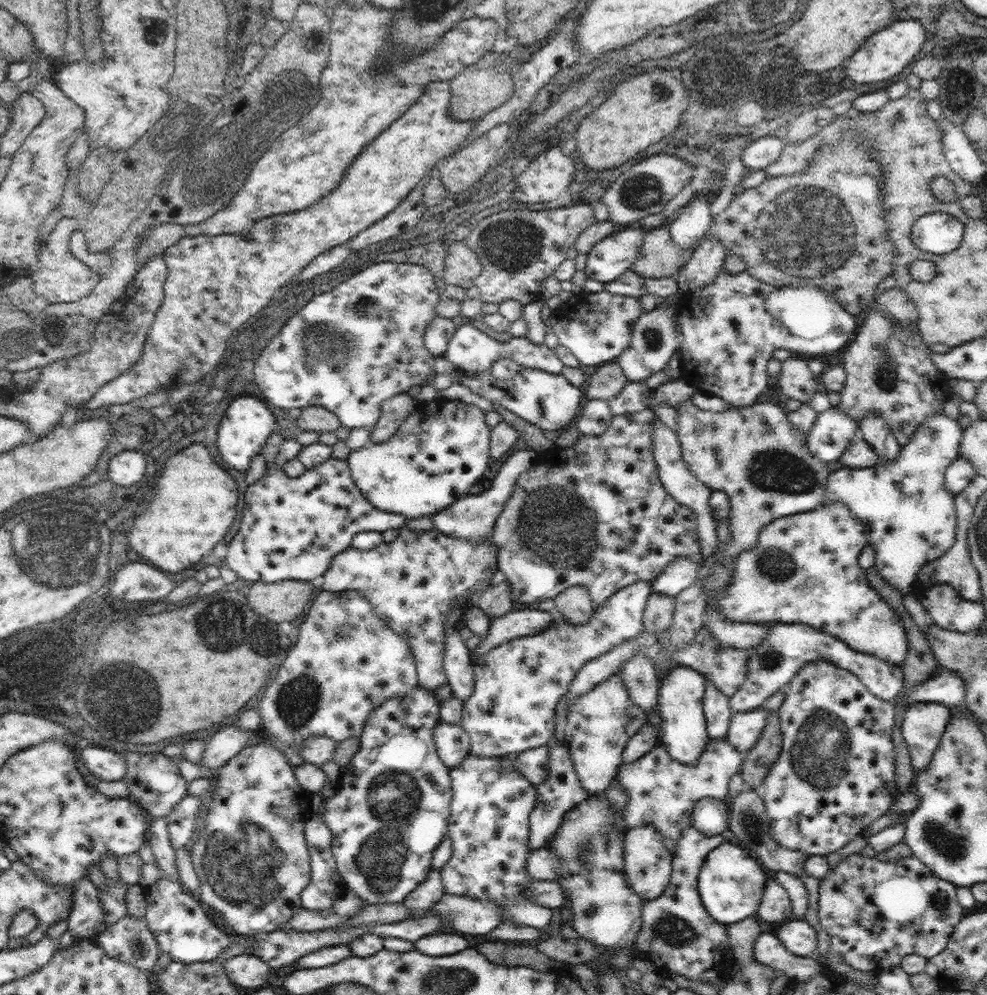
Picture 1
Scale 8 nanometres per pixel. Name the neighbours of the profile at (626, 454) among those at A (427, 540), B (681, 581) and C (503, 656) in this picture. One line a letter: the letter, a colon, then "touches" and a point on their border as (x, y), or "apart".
A: touches (496, 557)
B: touches (673, 562)
C: touches (623, 588)

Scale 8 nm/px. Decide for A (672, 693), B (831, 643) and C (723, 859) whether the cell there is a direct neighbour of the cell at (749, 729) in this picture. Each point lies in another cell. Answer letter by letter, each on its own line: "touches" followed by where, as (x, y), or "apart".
A: apart
B: touches (745, 710)
C: apart

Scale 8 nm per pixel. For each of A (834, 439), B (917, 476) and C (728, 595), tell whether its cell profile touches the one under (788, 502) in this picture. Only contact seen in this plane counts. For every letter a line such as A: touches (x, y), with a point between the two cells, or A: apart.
A: touches (812, 453)
B: touches (825, 487)
C: touches (769, 523)

